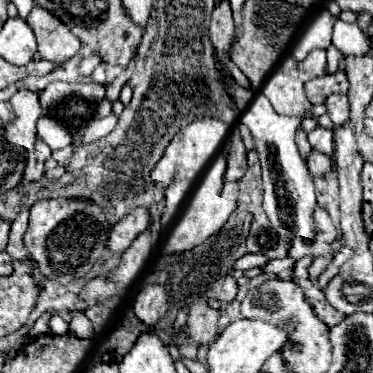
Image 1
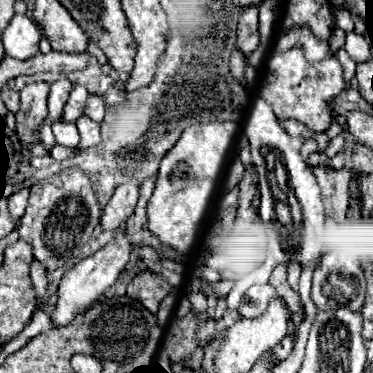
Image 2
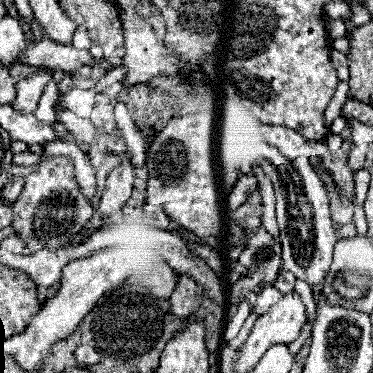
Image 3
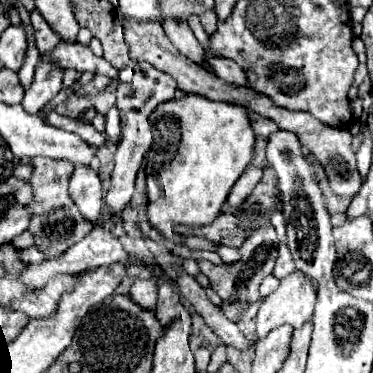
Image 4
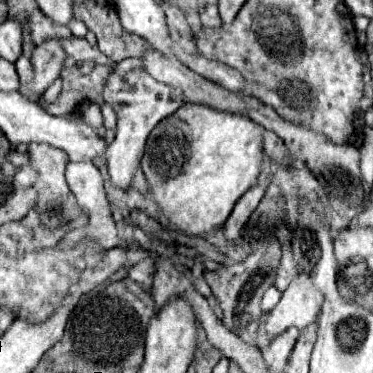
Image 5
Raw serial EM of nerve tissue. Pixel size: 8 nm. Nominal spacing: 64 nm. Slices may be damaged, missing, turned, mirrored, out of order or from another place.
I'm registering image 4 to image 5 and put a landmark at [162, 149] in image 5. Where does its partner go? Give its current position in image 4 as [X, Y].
[159, 133]

